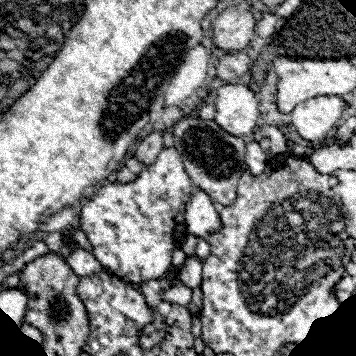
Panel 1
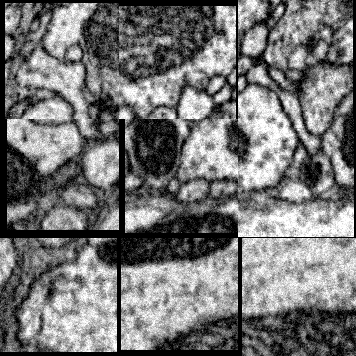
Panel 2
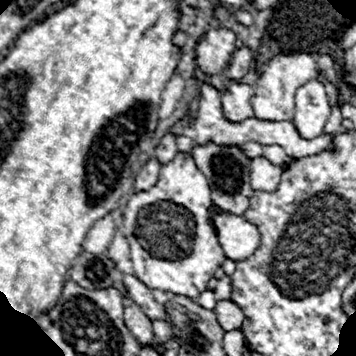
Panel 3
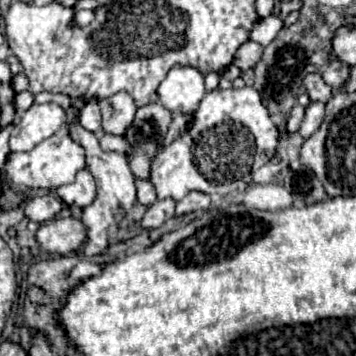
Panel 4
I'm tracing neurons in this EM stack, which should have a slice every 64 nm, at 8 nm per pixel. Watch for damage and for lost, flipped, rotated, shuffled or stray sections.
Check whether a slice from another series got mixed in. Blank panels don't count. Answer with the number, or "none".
none

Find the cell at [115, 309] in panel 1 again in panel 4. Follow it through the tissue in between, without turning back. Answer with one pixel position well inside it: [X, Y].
[315, 111]

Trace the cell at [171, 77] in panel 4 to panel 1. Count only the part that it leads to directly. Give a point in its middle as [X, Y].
[202, 220]

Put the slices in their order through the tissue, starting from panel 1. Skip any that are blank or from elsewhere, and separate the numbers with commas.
1, 2, 3, 4

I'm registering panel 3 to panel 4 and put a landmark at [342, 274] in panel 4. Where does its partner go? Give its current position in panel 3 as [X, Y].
[1, 243]

